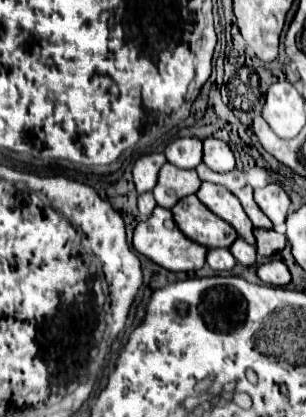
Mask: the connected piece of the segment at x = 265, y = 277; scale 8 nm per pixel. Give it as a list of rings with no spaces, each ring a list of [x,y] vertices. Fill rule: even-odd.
[[[270,260],[266,264],[262,264],[258,268],[258,278],[264,284],[272,284],[272,286],[286,286],[290,282],[290,272],[286,268],[284,262],[280,260]]]

